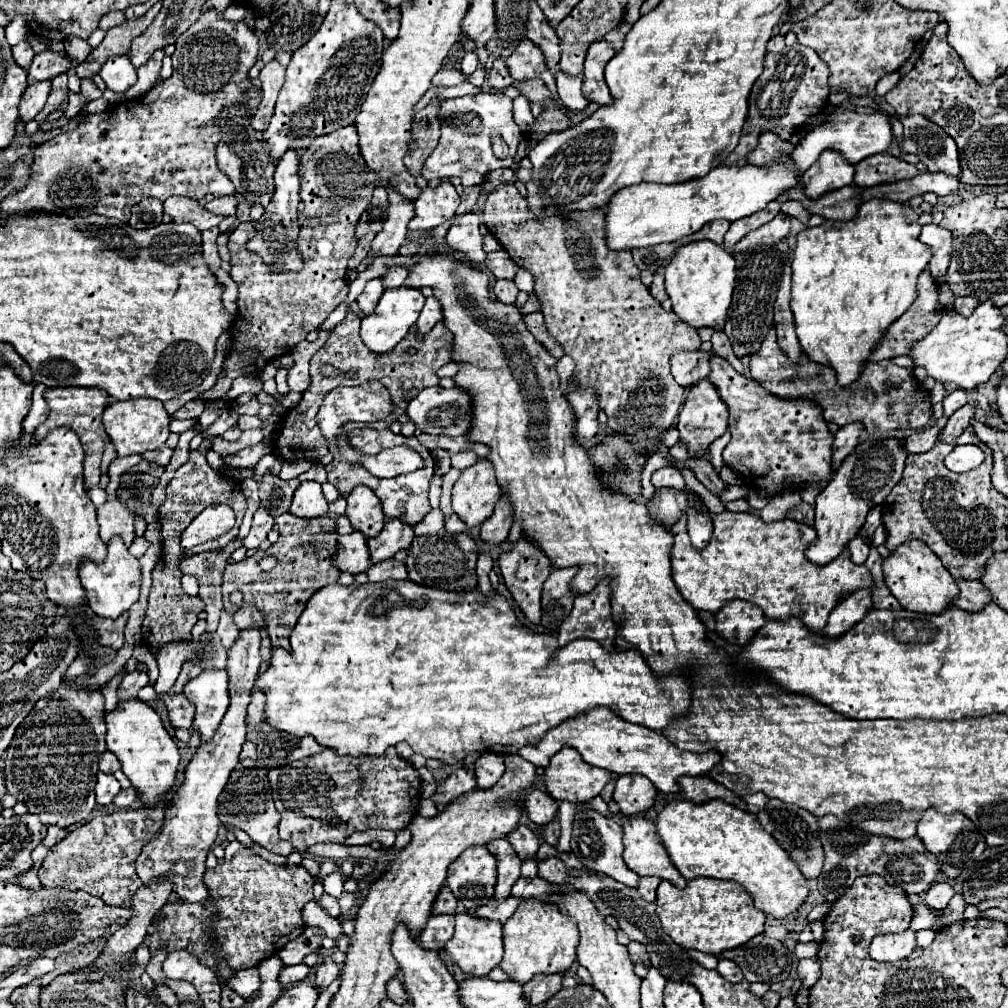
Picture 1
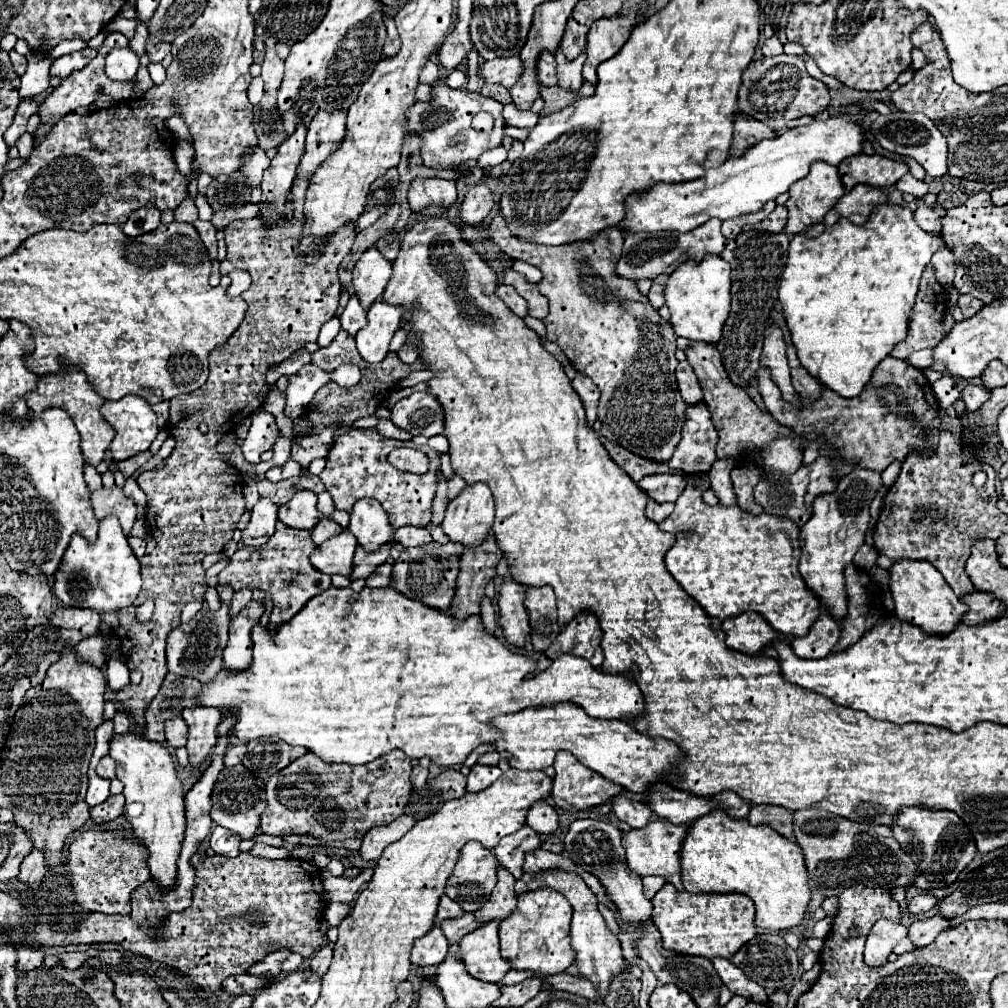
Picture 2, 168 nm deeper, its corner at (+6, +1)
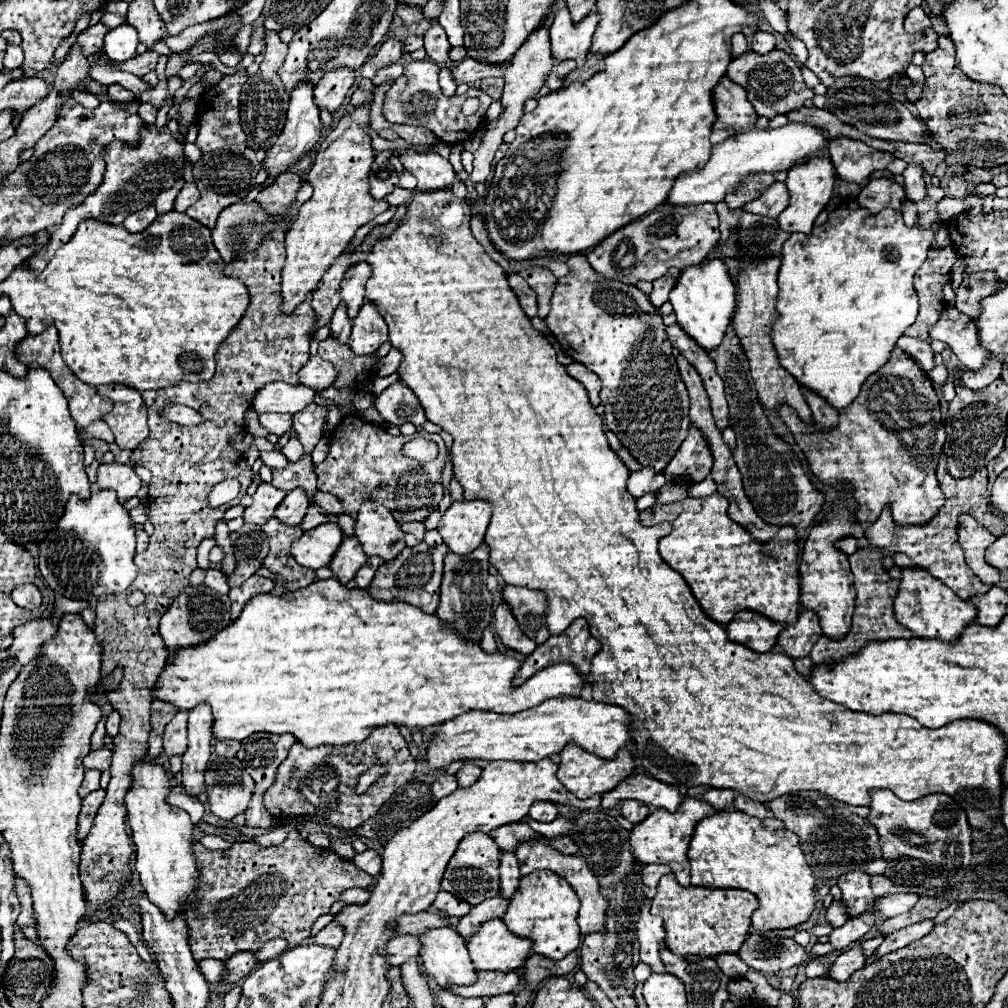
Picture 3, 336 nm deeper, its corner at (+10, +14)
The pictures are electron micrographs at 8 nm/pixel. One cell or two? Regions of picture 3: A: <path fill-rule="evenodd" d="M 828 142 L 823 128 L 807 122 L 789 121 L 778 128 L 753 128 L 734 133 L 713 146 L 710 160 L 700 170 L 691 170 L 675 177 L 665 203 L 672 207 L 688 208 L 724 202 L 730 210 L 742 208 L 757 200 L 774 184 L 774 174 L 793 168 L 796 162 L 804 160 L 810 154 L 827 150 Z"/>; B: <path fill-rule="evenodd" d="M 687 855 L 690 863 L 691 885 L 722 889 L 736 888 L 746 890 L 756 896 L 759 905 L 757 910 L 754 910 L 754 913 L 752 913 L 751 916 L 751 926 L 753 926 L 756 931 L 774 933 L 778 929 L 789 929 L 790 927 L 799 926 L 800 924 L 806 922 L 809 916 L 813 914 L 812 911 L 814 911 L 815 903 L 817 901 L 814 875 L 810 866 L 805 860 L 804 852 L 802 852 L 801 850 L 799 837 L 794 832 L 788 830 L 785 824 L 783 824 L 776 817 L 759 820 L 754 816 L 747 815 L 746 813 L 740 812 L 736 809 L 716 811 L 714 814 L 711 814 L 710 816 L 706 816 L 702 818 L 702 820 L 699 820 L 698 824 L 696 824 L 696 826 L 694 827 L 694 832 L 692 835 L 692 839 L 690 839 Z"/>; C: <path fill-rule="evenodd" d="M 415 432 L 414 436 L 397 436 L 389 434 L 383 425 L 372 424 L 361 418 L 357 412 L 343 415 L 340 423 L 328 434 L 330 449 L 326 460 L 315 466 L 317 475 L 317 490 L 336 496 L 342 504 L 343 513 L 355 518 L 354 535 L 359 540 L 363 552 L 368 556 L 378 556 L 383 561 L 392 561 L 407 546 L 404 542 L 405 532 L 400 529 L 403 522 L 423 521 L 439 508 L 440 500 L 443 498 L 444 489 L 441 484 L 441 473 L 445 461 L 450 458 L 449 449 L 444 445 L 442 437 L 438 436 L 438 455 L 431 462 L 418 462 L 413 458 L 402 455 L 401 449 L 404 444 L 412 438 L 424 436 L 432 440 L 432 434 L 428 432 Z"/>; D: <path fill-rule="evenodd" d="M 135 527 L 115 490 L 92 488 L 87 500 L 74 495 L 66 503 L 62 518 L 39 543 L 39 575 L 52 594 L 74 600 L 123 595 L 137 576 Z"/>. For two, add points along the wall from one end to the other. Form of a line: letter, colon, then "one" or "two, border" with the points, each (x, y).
A: two, border (773, 175), (769, 173), (750, 175), (735, 190), (728, 194), (723, 201)
B: one
C: two, border (355, 517), (361, 502), (364, 499), (370, 498), (382, 503), (399, 525)
D: one

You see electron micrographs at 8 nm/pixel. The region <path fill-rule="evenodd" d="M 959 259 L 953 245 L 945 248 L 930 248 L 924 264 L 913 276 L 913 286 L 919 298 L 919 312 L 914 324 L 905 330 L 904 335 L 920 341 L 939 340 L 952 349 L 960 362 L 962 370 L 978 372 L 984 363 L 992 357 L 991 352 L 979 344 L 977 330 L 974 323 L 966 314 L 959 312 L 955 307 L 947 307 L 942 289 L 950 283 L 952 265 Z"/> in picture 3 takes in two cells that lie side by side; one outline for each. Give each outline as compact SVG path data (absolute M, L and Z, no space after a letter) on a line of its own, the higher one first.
M953 245L945 248L930 248L924 264L913 276L913 286L919 298L919 312L914 324L904 335L920 341L930 341L930 328L938 322L946 303L942 289L950 283L952 265L959 259Z
M944 307L938 322L930 328L929 339L945 342L958 357L962 370L978 372L992 357L991 352L979 344L970 317L955 307Z

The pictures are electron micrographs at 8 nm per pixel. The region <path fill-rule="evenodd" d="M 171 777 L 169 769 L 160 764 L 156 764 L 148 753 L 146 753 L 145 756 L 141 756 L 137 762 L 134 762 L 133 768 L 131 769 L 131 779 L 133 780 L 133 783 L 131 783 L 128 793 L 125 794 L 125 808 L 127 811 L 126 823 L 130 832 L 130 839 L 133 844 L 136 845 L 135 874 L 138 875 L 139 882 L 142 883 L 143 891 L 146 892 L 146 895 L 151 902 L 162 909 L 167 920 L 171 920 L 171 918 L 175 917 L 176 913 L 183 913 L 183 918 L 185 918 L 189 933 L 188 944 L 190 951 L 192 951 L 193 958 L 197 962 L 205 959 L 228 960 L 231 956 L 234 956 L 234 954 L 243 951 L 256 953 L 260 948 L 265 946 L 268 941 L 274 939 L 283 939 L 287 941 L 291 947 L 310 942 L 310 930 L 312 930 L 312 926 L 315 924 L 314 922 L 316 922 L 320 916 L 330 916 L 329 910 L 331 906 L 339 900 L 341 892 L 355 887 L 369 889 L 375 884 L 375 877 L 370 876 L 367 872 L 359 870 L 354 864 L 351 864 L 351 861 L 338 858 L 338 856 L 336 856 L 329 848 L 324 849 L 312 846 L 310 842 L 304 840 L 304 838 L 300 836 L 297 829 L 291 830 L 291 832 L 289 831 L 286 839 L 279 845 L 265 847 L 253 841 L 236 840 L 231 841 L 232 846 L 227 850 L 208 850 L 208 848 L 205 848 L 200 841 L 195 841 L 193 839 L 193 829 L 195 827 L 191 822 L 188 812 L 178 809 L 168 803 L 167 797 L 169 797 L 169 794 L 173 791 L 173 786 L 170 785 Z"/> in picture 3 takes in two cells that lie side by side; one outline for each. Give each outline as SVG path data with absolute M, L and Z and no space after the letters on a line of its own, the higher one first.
M146 753L137 762L134 762L131 769L133 783L131 783L128 793L125 794L126 823L130 832L130 839L136 845L135 874L138 875L139 882L142 883L143 891L146 892L151 902L162 909L167 920L175 917L176 913L183 913L187 903L193 901L193 892L197 887L199 878L197 864L192 853L192 845L195 841L193 829L195 827L188 812L170 805L167 801L167 797L173 791L173 786L170 785L171 777L167 767L156 764L154 759Z
M297 829L291 830L291 832L289 831L286 839L279 845L265 847L253 841L242 840L231 841L231 845L232 846L227 850L208 850L208 848L205 848L200 841L194 841L192 845L192 853L197 864L199 878L197 880L197 887L193 892L193 901L187 903L186 909L183 911L183 918L185 918L188 928L188 944L190 951L192 951L193 958L197 962L205 959L228 960L231 956L234 956L234 954L243 951L256 953L260 948L265 946L268 941L274 939L283 939L287 941L291 947L310 942L310 930L312 930L312 926L315 924L314 922L316 922L320 916L330 916L329 910L331 906L339 900L341 892L355 887L369 889L375 884L375 877L370 876L367 872L359 870L354 864L351 864L351 861L338 858L338 856L336 856L329 848L324 849L312 846L310 842L304 840L304 838L300 836Z

